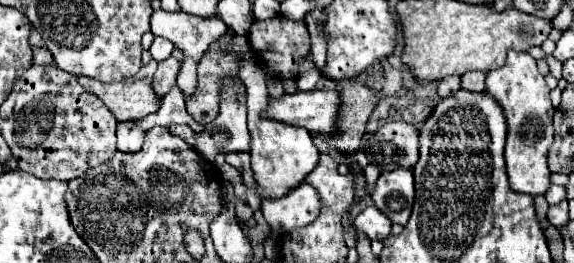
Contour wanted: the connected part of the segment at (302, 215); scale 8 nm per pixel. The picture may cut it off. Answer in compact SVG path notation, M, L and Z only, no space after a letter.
M300 183L284 197L262 199L260 209L272 231L288 233L314 221L320 209L320 199L314 187L310 187L308 183Z

